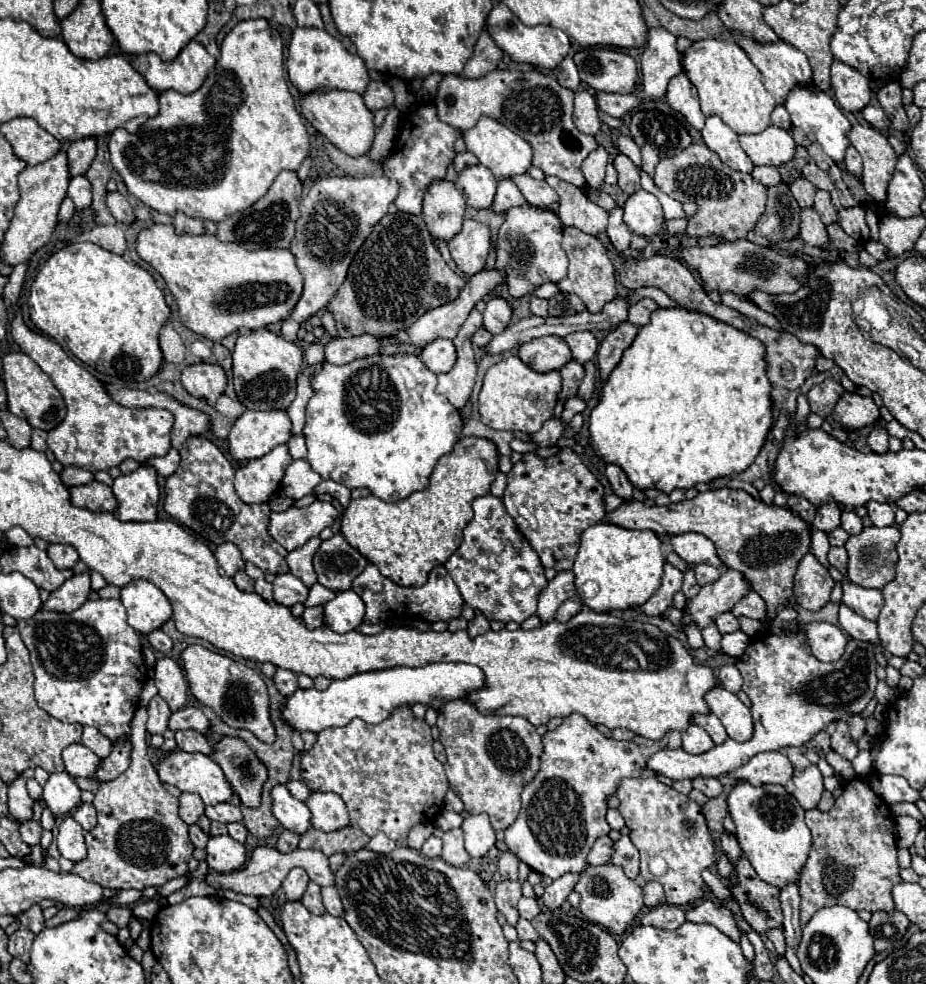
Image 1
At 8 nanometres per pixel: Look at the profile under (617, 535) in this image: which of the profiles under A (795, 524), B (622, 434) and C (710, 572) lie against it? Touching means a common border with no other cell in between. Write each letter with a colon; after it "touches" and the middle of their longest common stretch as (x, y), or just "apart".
A: touches (633, 528)
B: apart
C: apart

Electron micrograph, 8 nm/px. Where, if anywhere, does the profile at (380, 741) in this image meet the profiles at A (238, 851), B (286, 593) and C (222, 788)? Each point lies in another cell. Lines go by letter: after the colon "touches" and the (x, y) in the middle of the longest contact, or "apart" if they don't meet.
A: apart
B: apart
C: apart

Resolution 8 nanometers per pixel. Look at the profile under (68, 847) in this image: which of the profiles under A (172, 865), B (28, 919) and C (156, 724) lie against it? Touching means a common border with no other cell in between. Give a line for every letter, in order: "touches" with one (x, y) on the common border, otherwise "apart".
A: touches (85, 846)
B: apart
C: apart

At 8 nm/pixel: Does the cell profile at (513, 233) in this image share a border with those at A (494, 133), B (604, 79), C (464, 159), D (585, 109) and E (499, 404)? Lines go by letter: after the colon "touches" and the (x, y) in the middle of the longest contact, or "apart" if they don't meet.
A: apart
B: apart
C: apart
D: apart
E: apart

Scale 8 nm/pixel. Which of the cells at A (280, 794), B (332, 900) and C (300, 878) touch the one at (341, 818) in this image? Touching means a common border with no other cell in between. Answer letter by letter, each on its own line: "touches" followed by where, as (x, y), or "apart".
A: touches (311, 813)
B: apart
C: apart

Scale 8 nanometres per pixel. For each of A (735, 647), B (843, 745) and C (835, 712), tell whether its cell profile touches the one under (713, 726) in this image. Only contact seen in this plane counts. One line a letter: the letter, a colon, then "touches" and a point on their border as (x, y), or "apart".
A: apart
B: apart
C: touches (722, 742)

